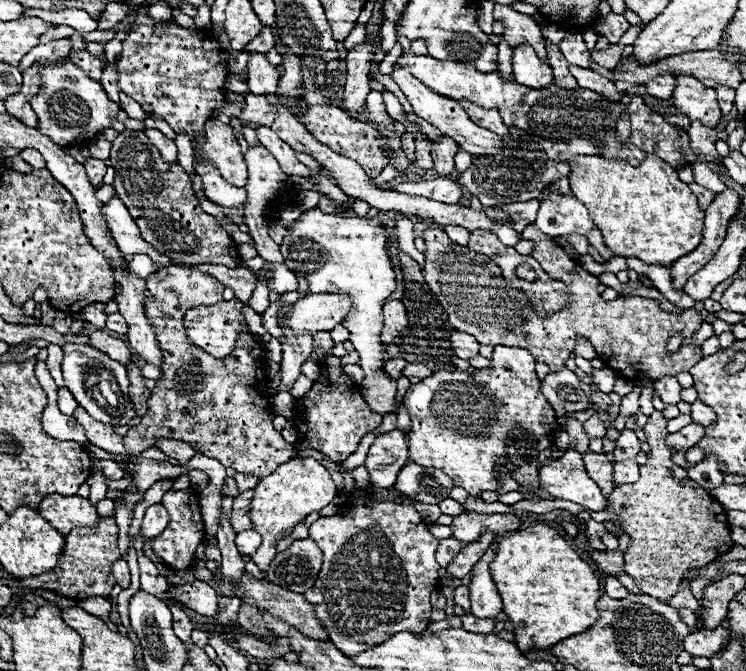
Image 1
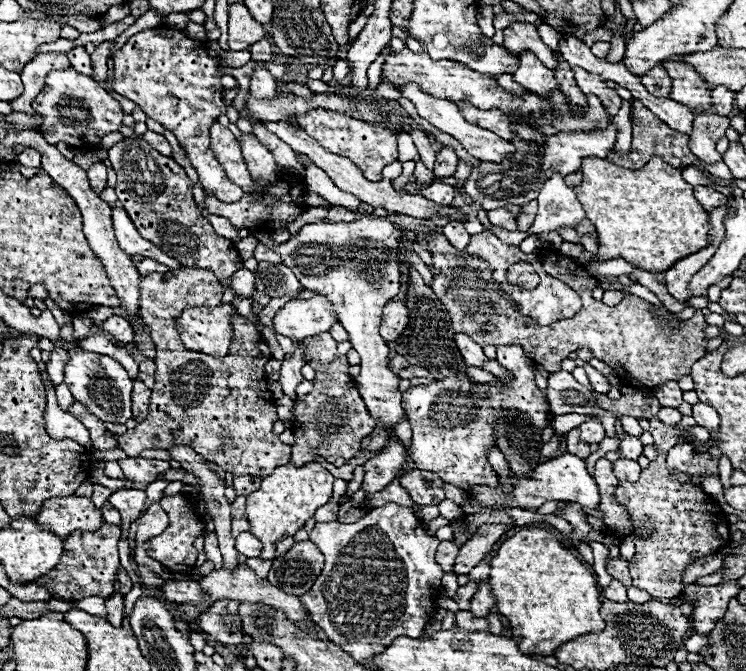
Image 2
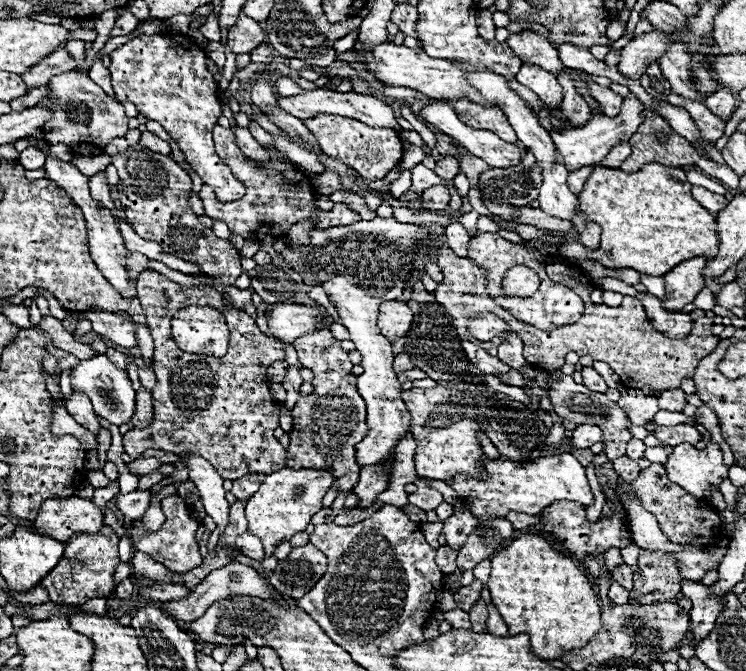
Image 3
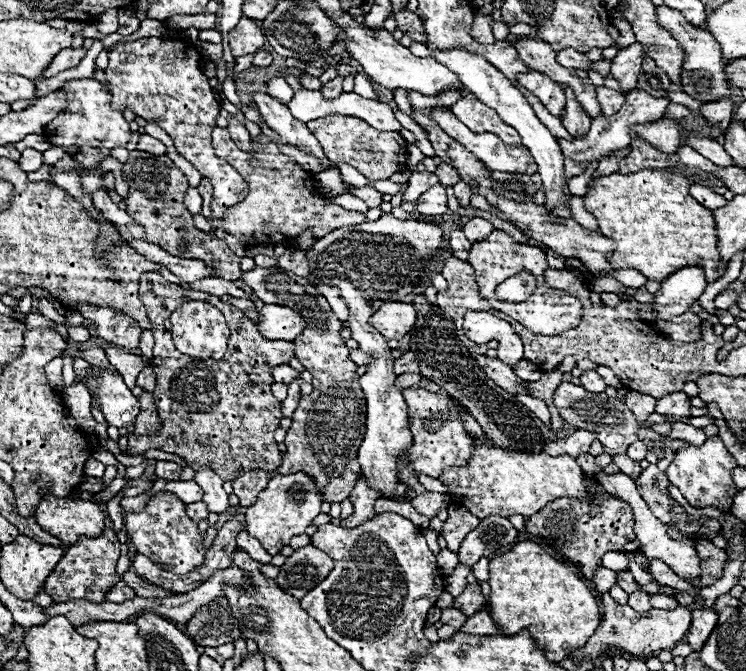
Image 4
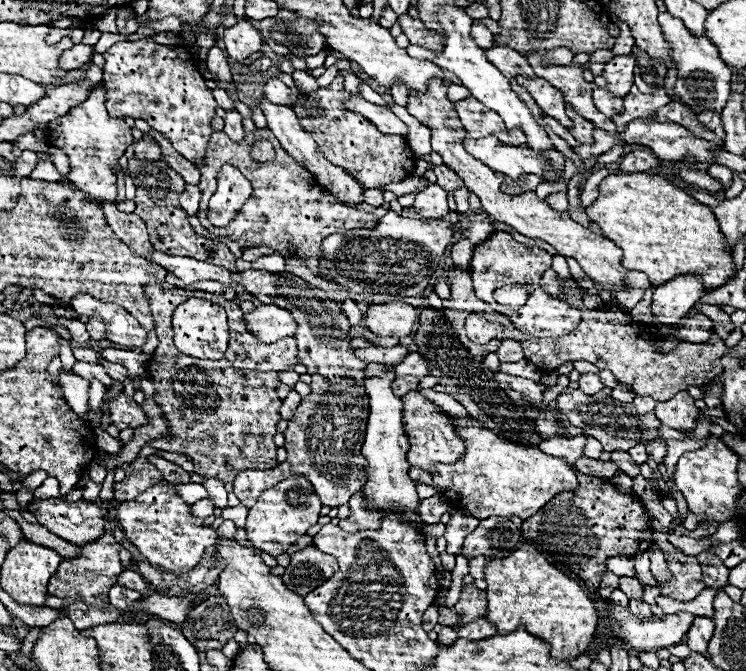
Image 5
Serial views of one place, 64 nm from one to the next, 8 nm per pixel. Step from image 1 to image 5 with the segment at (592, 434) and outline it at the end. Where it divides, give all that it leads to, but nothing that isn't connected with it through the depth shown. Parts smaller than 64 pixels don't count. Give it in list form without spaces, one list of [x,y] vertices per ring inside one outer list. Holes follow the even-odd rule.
[[[556,436],[556,438],[550,438],[546,442],[540,442],[538,448],[548,456],[562,458],[568,464],[574,464],[582,456],[584,442],[586,442],[586,436],[574,436],[574,438],[558,438]]]

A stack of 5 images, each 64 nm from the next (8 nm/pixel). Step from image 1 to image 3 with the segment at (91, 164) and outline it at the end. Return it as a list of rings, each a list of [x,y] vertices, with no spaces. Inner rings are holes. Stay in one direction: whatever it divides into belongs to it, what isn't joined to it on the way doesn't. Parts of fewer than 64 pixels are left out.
[[[98,172],[98,174],[94,174],[94,176],[90,178],[90,192],[92,192],[92,198],[98,200],[104,208],[108,208],[110,214],[112,214],[114,218],[128,222],[126,216],[124,216],[124,212],[118,210],[118,208],[114,206],[112,198],[110,198],[110,190],[108,190],[108,184],[106,184],[106,176],[104,176],[104,172]]]

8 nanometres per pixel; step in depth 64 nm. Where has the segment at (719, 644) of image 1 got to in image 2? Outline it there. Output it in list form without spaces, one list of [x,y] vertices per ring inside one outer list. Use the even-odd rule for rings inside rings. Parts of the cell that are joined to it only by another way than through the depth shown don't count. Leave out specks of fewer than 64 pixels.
[[[692,634],[684,642],[684,646],[686,646],[688,652],[700,652],[706,644],[708,644],[708,638],[706,636],[700,636],[700,634]]]

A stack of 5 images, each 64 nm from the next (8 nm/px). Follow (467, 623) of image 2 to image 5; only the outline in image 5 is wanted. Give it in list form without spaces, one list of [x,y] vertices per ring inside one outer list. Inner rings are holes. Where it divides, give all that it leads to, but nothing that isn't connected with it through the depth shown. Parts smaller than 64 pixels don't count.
[[[444,606],[438,608],[438,624],[442,624],[442,626],[452,626],[452,624],[456,624],[456,620],[458,620],[458,616],[456,616],[454,610],[444,608]]]

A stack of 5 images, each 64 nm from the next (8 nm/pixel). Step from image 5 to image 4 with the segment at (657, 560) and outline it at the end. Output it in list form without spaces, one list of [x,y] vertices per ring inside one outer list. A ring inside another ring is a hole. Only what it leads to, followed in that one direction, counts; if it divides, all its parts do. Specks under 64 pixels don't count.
[[[652,558],[652,560],[650,560],[650,574],[652,574],[652,578],[654,578],[656,582],[660,582],[660,584],[672,586],[672,588],[676,588],[676,590],[692,590],[692,586],[690,586],[688,582],[680,580],[680,576],[676,576],[674,570],[672,570],[668,564],[664,564],[660,558]]]

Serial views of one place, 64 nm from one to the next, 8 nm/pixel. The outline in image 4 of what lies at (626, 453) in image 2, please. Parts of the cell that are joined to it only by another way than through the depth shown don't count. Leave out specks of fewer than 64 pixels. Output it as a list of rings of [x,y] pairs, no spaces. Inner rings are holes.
[[[642,440],[630,444],[630,448],[628,448],[628,456],[632,456],[636,462],[642,462],[646,458],[646,452],[648,452],[648,448],[644,446]]]

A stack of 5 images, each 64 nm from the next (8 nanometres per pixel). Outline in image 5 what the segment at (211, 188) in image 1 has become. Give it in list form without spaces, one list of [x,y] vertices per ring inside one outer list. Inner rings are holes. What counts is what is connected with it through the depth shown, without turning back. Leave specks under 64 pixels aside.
[[[150,38],[136,42],[116,42],[104,52],[104,90],[106,108],[114,118],[134,118],[162,132],[176,152],[194,164],[206,156],[210,120],[216,116],[216,102],[206,88],[204,76],[196,68],[194,56],[182,46],[162,46]],[[224,166],[218,178],[218,190],[208,204],[208,220],[212,226],[226,226],[252,196],[252,186],[234,166]]]

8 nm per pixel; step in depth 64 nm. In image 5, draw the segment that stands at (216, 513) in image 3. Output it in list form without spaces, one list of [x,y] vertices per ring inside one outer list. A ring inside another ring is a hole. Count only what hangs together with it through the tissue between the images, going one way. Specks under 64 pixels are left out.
[[[206,478],[204,488],[210,492],[210,500],[214,502],[216,508],[226,508],[226,490],[224,484],[216,478]]]

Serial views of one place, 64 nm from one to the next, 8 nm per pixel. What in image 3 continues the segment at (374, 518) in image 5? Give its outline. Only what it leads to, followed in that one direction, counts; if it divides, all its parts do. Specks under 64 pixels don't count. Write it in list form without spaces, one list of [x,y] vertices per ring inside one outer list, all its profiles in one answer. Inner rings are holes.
[[[368,466],[360,470],[360,478],[354,486],[354,494],[358,496],[356,508],[366,510],[374,504],[376,496],[388,488],[390,468],[388,466]]]

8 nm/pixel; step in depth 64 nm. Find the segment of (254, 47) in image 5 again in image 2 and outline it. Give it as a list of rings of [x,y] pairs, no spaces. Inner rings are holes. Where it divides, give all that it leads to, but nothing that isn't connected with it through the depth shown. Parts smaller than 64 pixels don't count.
[[[244,4],[230,6],[230,18],[228,18],[230,50],[234,50],[234,52],[248,50],[252,44],[256,44],[260,38],[264,38],[264,34],[266,34],[264,28],[250,16],[250,12]]]

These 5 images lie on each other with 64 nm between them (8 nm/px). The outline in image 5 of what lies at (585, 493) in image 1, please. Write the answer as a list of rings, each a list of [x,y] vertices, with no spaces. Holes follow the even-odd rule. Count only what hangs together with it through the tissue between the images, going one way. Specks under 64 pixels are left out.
[[[456,418],[454,428],[456,434],[464,440],[466,452],[454,464],[436,464],[432,480],[442,496],[450,500],[462,500],[463,507],[478,520],[490,516],[508,518],[514,514],[526,520],[536,514],[558,492],[574,490],[578,486],[576,468],[566,464],[564,460],[546,456],[534,446],[524,446],[500,438],[474,418]]]

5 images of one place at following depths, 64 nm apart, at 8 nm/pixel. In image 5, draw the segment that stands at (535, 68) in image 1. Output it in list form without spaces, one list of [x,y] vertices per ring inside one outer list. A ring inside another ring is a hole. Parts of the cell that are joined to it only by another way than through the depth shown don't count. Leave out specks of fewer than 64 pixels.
[[[518,76],[516,80],[520,86],[524,86],[528,90],[528,94],[536,100],[536,104],[544,110],[546,116],[556,118],[564,128],[572,128],[572,120],[566,114],[566,104],[564,104],[560,90],[552,88],[544,78]]]

